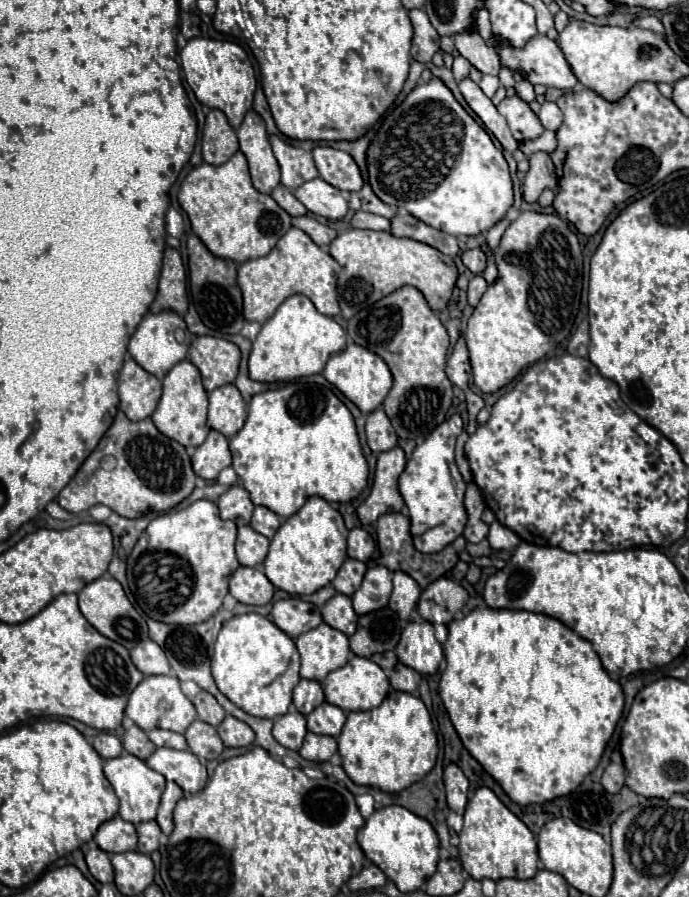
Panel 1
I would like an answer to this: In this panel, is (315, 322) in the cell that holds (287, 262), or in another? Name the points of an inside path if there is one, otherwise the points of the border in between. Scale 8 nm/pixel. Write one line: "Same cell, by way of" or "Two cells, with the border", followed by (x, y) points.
Two cells, with the border (262, 325), (293, 294), (304, 294), (307, 298), (311, 299), (311, 302), (313, 302), (315, 308), (321, 314), (337, 318)

